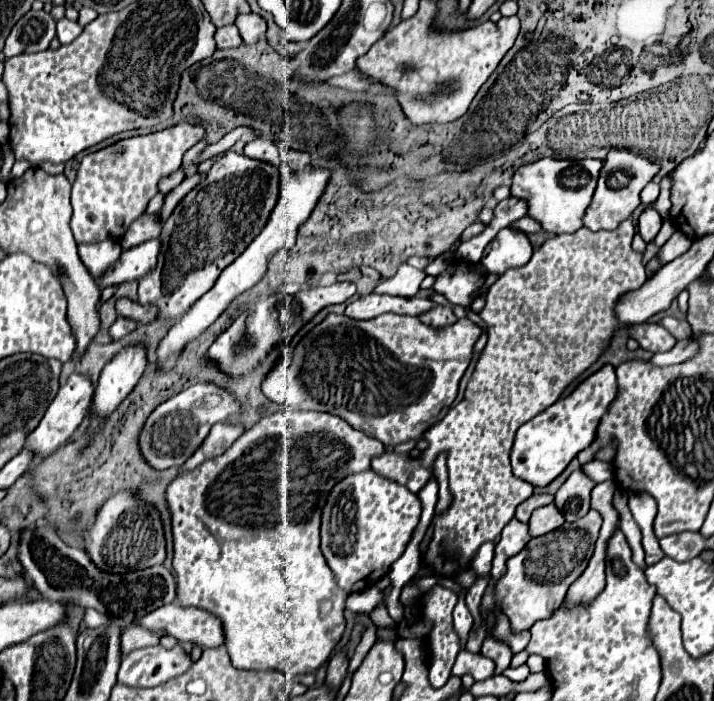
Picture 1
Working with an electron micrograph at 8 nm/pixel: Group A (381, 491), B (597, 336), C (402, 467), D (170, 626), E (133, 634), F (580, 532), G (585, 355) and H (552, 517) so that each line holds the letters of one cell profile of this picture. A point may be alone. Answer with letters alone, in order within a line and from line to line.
A
B G
C
D
E
F
H

